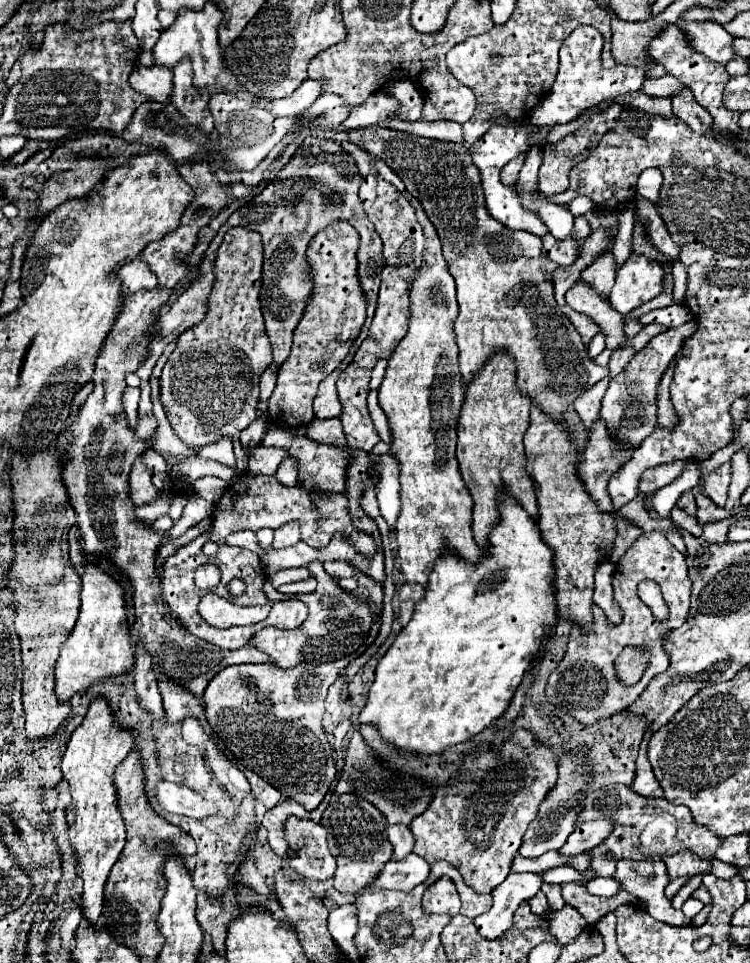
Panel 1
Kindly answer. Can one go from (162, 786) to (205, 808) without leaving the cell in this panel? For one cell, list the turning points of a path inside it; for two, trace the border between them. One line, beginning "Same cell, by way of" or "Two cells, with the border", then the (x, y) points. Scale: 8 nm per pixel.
Same cell, by way of (184, 792)

